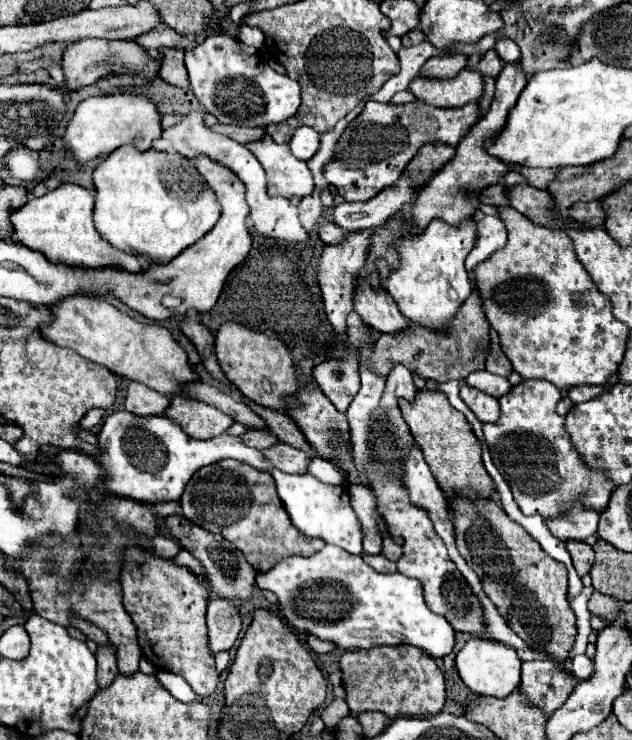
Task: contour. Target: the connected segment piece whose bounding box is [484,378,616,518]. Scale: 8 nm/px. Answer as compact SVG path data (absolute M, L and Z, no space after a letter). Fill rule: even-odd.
M522 380L518 386L512 386L508 394L499 398L500 418L494 424L484 424L484 440L490 448L492 460L500 474L506 476L508 486L512 488L514 500L524 514L538 514L542 518L556 518L564 514L574 502L582 502L586 508L604 510L608 506L610 494L616 484L610 482L602 472L588 468L578 452L572 448L570 436L564 430L564 418L556 414L556 404L560 402L560 390L546 380Z

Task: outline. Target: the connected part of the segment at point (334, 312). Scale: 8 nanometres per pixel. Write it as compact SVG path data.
M356 230L356 232L346 232L344 240L340 244L330 244L324 248L322 258L320 258L320 270L318 270L318 282L324 298L324 308L328 310L328 320L332 328L338 334L344 334L346 330L346 314L352 310L352 294L356 286L356 278L366 266L368 258L368 246L370 246L370 236L374 230Z

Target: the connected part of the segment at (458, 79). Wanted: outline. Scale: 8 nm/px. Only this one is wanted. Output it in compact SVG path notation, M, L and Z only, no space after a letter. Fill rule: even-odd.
M462 70L454 78L424 78L416 76L408 90L430 106L456 108L476 102L484 92L482 74L476 70Z

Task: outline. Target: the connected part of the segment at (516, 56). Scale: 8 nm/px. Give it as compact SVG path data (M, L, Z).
M502 36L496 40L496 52L500 54L500 58L506 62L506 64L512 64L512 62L520 62L520 48L516 46L514 40Z

